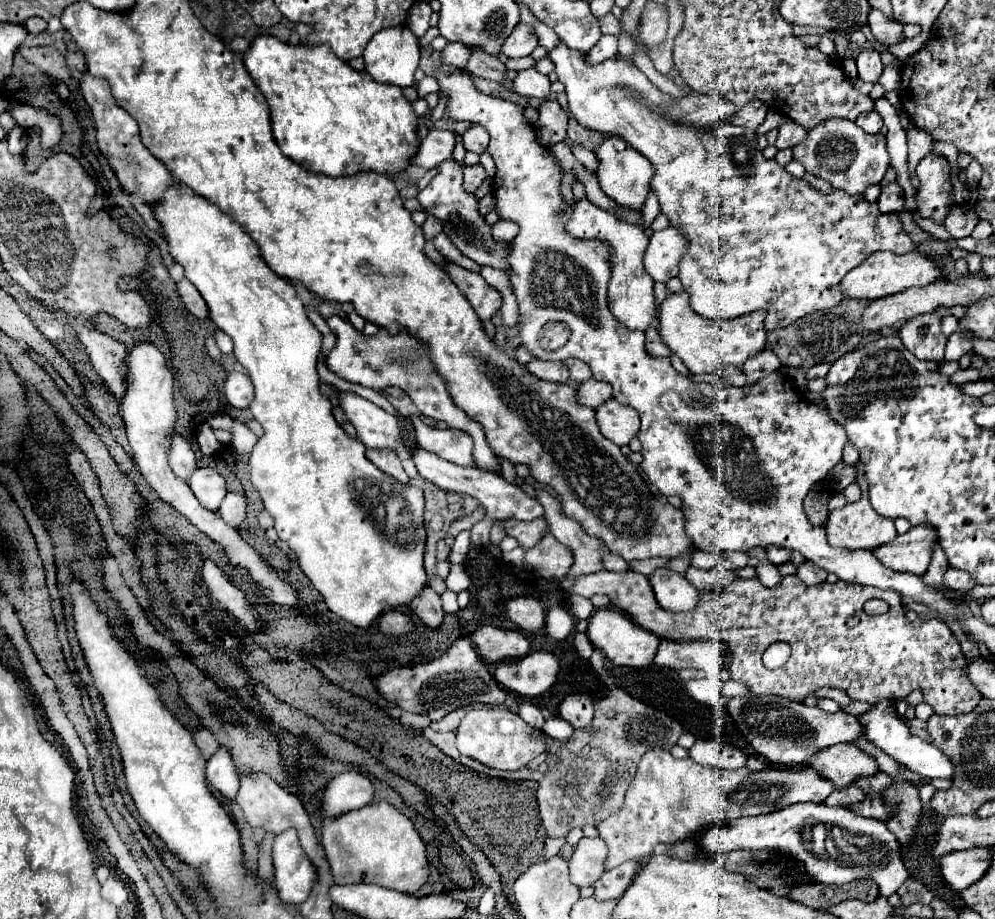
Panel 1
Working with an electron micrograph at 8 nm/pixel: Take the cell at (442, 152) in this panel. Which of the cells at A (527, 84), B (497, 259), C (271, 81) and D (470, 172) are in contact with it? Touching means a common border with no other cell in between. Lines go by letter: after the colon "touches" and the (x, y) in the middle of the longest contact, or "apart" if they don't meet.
A: apart
B: touches (443, 161)
C: touches (416, 151)
D: apart

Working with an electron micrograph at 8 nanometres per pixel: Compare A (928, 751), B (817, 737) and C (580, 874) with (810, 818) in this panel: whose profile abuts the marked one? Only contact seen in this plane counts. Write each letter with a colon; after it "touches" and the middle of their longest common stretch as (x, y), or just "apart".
A: apart
B: apart
C: apart

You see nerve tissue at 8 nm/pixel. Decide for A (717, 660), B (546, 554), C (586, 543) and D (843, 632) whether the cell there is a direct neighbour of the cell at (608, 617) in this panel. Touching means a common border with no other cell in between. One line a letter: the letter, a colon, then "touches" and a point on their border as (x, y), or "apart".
A: touches (656, 650)
B: apart
C: apart
D: touches (635, 621)

